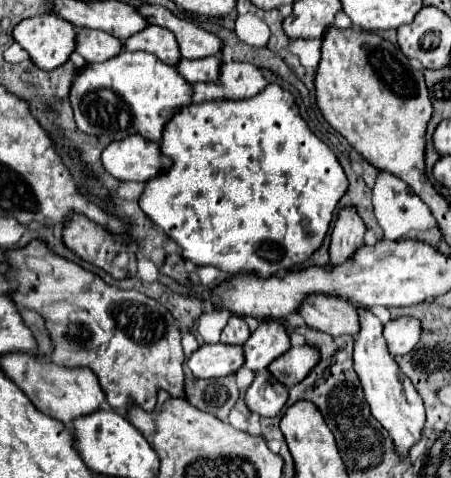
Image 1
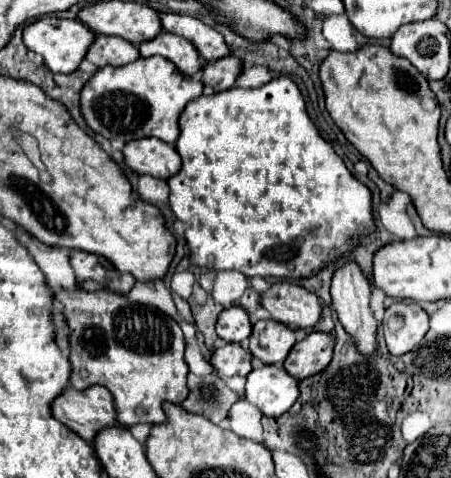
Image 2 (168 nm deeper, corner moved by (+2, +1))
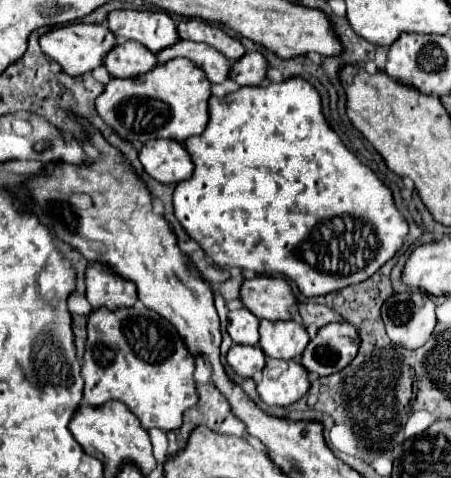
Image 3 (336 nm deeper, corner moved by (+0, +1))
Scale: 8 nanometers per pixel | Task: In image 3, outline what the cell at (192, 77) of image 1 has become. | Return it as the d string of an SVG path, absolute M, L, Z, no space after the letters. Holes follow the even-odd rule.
M249 52L231 64L229 80L239 86L257 86L265 80L267 60L259 52Z

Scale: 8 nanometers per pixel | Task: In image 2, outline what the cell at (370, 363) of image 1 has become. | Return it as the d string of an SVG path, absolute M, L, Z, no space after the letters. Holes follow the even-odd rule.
M345 262L335 274L331 284L331 296L333 296L333 310L337 312L341 324L345 330L353 336L359 352L373 354L375 352L375 334L377 334L377 320L369 308L369 296L371 296L371 284L361 274L359 266L355 262Z

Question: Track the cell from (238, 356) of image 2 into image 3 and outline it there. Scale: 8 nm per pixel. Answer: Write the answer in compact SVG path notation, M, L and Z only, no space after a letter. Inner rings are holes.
M235 344L227 352L227 364L245 378L255 376L265 366L265 354L259 346L241 346Z

